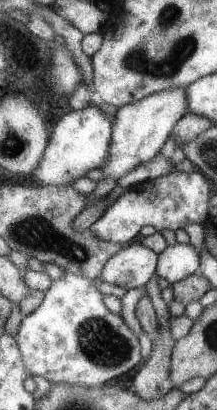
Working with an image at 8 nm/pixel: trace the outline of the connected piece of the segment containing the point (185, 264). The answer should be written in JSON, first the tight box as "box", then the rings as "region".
{"box":[157,242,201,284],"region":[[[176,242],[160,253],[158,265],[157,274],[168,283],[174,284],[199,271],[201,259],[191,243]]]}

